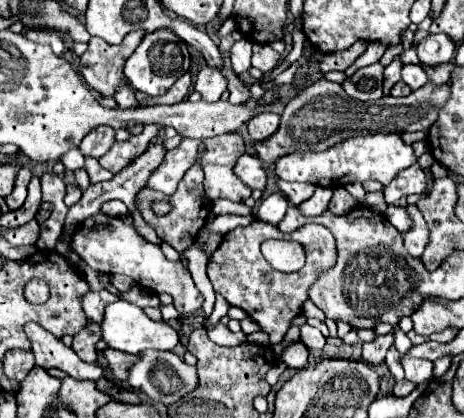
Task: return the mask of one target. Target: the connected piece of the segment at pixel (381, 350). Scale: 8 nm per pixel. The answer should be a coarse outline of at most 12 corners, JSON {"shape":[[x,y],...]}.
{"shape":[[392,332],[362,346],[362,360],[382,364],[394,342]]}

